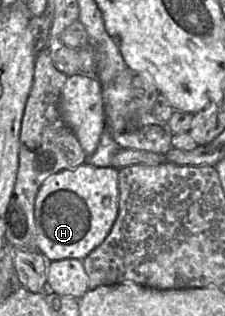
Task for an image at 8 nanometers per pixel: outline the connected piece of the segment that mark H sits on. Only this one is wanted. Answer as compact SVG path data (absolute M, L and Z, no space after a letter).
M84 163L48 177L35 199L34 216L39 251L49 260L84 259L110 233L118 216L118 170Z

